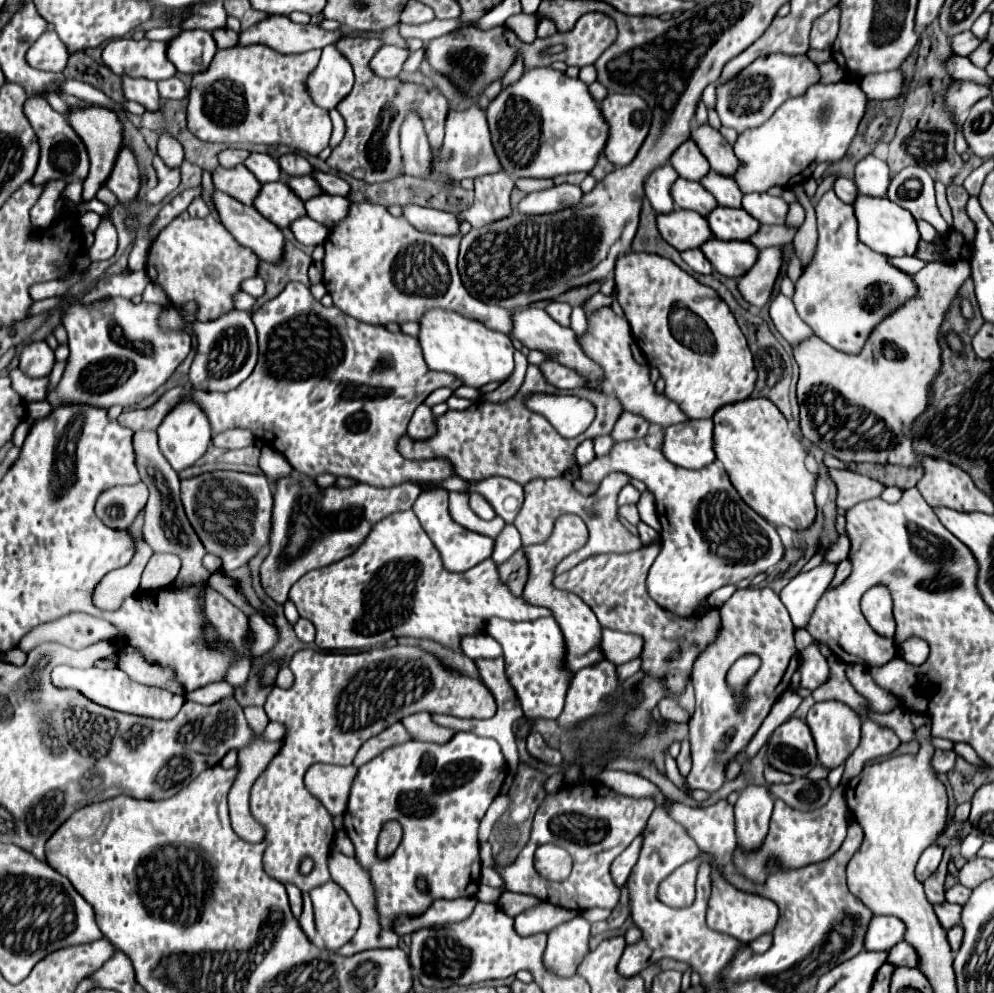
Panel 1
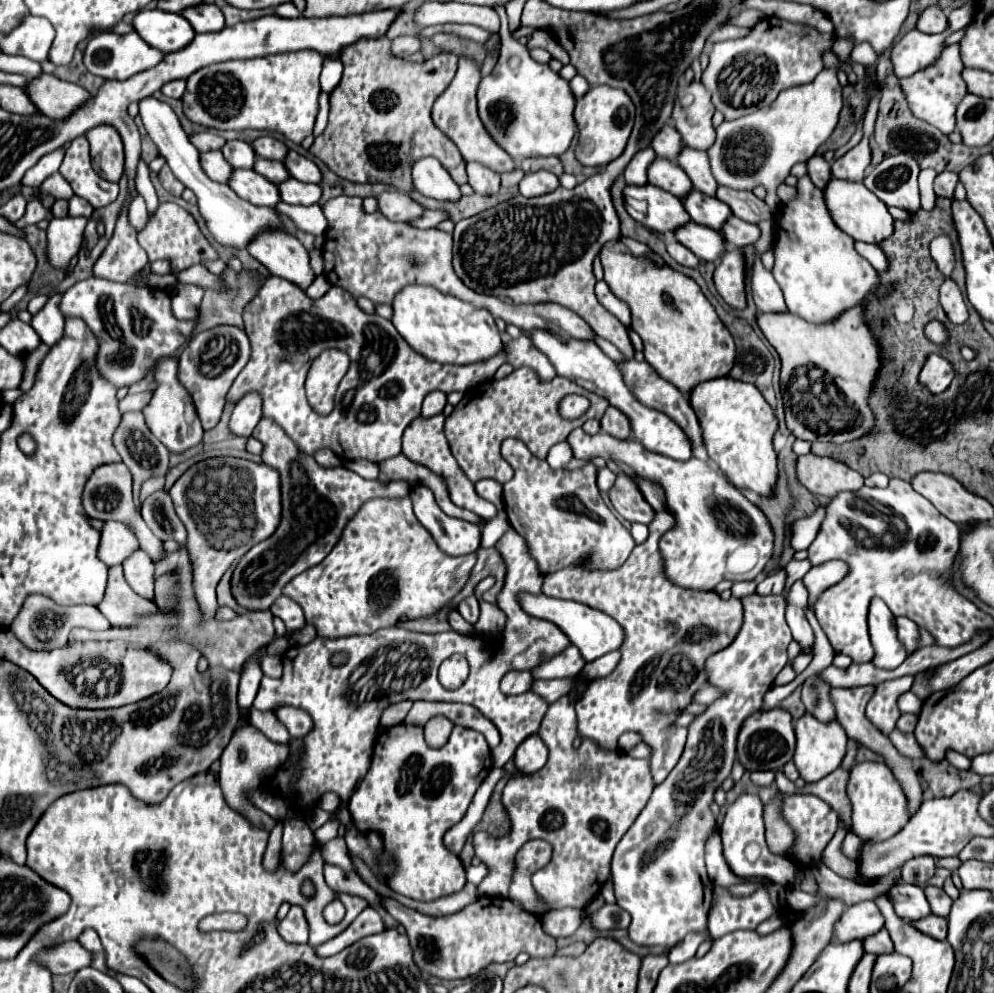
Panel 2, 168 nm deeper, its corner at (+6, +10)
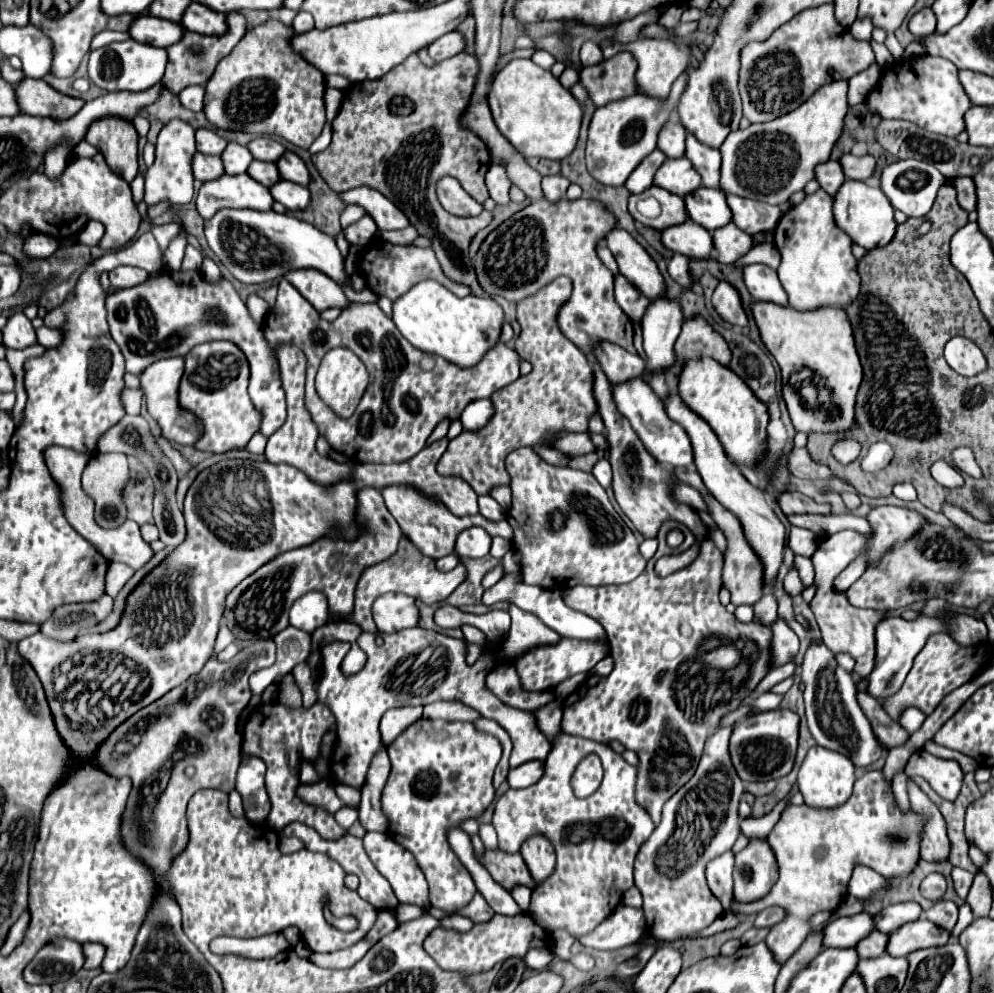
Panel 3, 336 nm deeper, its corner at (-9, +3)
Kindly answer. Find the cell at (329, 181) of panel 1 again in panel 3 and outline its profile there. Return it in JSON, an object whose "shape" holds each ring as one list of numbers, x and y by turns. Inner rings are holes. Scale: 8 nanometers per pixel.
{"shape":[[286,151,280,157,280,161,276,161,276,167,278,167,280,179,300,183,300,185,308,185,308,181,310,181,310,175,308,175,308,169,306,169,304,161,292,151]]}

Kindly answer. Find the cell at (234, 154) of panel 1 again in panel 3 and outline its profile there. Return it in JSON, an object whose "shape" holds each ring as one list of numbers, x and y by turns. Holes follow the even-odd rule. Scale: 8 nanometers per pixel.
{"shape":[[196,129,196,149,208,155,220,155,226,147,226,139,216,135,212,129]]}

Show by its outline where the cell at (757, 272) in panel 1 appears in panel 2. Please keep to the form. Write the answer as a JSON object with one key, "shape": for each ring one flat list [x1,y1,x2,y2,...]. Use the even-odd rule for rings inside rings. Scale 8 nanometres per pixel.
{"shape":[[729,248,713,274,715,288,723,300,735,308,747,306,745,294,745,254,741,248]]}

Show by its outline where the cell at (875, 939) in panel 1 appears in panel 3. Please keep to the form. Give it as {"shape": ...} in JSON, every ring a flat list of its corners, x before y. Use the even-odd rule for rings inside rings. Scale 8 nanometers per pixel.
{"shape":[[858,913,852,917,834,917,822,927,822,941,826,947,852,947,872,931,874,919,868,913]]}

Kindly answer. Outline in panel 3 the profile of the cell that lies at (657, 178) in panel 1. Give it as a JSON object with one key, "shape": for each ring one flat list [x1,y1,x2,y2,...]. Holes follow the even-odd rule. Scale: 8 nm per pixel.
{"shape":[[654,149,648,157,644,157,644,161,640,161,640,165,630,173,628,181,624,183,624,187,630,193,644,193,654,179,654,173,658,171,658,167,664,163,666,155,660,149]]}

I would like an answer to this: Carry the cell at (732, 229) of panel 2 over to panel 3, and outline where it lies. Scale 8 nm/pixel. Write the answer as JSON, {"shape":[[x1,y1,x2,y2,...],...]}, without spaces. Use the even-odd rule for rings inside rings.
{"shape":[[728,223,712,233,714,241,714,257,718,263,732,265,736,259,746,255,752,249,752,237,740,231,734,223]]}

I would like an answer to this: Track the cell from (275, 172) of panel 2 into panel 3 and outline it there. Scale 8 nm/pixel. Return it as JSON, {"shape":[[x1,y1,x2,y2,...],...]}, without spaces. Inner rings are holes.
{"shape":[[252,161,252,165,248,167,248,175,252,179,256,179,258,183,266,185,266,187,274,185,276,181,280,181,276,165,274,163,264,163,264,161]]}

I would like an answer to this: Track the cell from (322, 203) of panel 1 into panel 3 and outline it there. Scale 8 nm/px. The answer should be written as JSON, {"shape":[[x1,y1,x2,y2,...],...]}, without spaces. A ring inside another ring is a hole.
{"shape":[[278,181,276,185,270,187,270,195,274,201,282,203,290,211,306,209,310,203,308,189,304,185,296,185,292,181]]}

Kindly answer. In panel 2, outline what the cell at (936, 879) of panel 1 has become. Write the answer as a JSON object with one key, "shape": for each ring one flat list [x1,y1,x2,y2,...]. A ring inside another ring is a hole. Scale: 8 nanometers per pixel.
{"shape":[[927,884,927,886,923,888,923,892,925,892,927,900,931,902,933,914,937,914,937,916,947,916,947,914,949,914,953,900,943,892,943,888,937,888,937,886]]}

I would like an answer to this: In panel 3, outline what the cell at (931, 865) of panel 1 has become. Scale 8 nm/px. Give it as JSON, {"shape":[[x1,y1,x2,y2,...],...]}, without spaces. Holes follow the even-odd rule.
{"shape":[[932,873,928,875,922,885,920,885,920,893,924,899,930,899,930,901,940,901,946,893,946,879,940,875,940,873]]}

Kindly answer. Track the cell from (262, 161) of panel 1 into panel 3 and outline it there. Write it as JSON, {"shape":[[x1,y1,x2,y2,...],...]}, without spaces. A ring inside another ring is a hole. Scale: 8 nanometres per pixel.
{"shape":[[228,143,224,153,220,155,220,159,224,163,224,173,228,173,228,175,246,173,248,165,254,161,248,147,238,145,238,143]]}

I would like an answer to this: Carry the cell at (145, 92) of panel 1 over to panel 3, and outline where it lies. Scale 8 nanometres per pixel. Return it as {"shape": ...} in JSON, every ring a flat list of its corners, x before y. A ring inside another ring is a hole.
{"shape":[[220,209,212,219,204,221,204,231,214,255,240,283,262,285,284,277,288,271,316,269,338,285,352,287,336,241,326,233,320,233,320,229,314,225,308,225,296,217,274,211]]}

